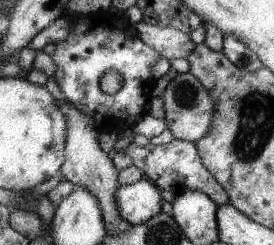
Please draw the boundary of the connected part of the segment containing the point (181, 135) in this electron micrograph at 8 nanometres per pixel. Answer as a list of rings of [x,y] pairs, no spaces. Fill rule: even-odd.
[[[191,72],[177,74],[170,80],[165,92],[161,95],[164,103],[165,117],[168,129],[174,136],[174,139],[181,139],[190,142],[199,142],[201,138],[208,136],[211,130],[211,122],[217,112],[217,104],[209,90],[192,75]]]

